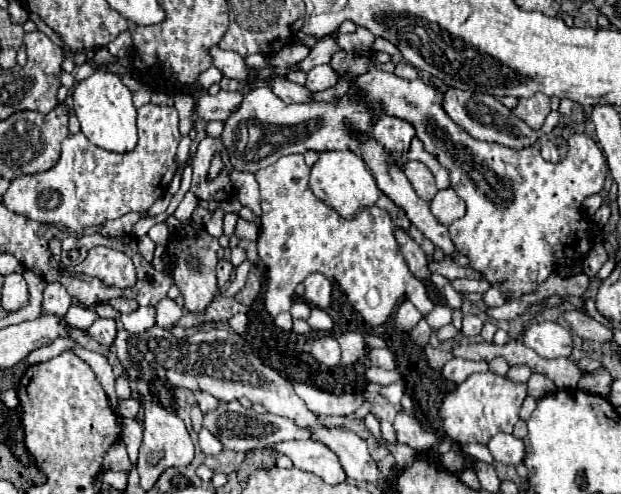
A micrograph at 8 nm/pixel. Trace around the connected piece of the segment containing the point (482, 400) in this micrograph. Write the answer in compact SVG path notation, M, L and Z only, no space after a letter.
M493 372L471 374L463 384L459 384L453 394L447 394L439 416L449 438L459 444L487 444L495 434L511 434L519 420L519 410L527 398L527 384L513 382L509 378L497 376Z

